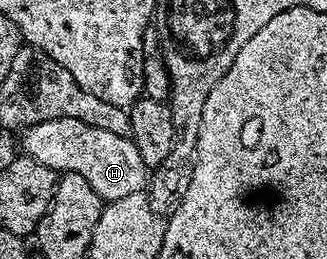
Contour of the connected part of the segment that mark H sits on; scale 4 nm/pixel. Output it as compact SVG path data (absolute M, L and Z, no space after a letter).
M58 117L54 121L42 121L33 127L23 128L23 135L23 154L54 172L73 171L78 173L78 177L86 177L90 189L94 189L104 203L113 203L122 197L130 197L130 193L144 191L150 178L150 168L142 161L138 145L134 145L129 136L106 133L106 129L86 125L86 121Z

